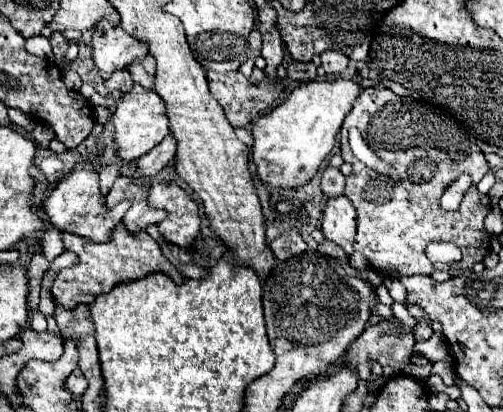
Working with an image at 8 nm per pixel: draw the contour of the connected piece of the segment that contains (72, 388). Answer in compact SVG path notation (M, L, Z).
M76 368L76 370L68 376L68 380L66 380L66 390L68 390L72 396L82 396L86 388L88 388L86 378L84 378L84 374L80 372L80 368Z

